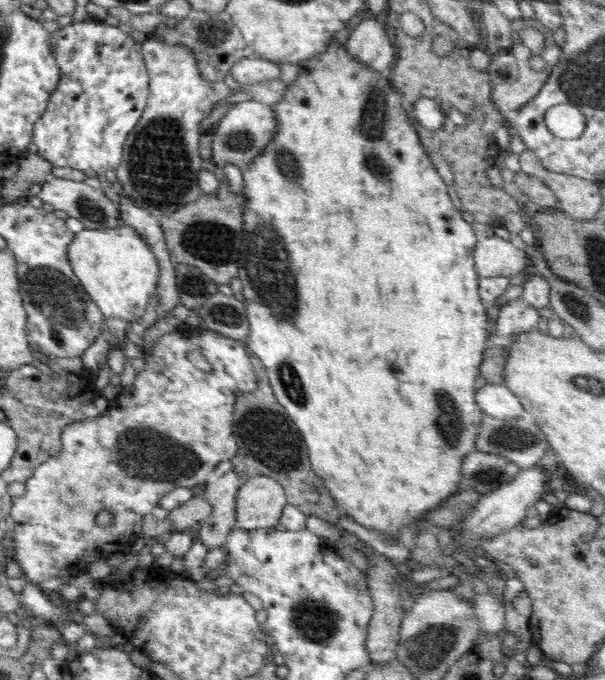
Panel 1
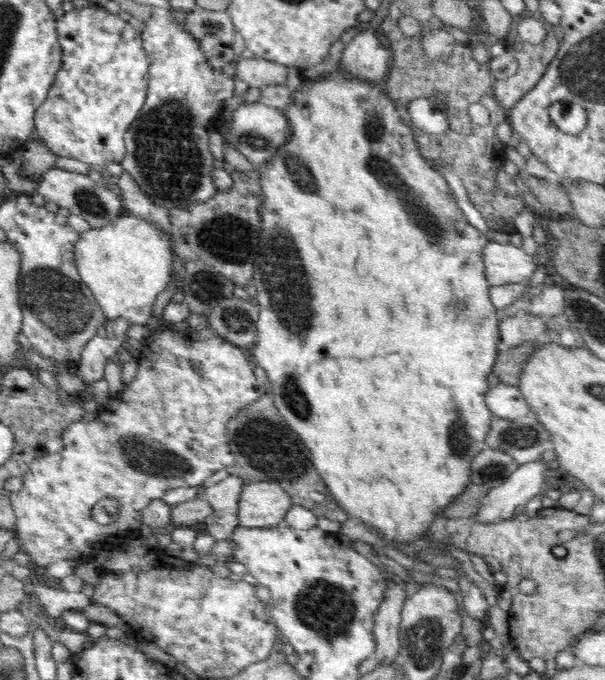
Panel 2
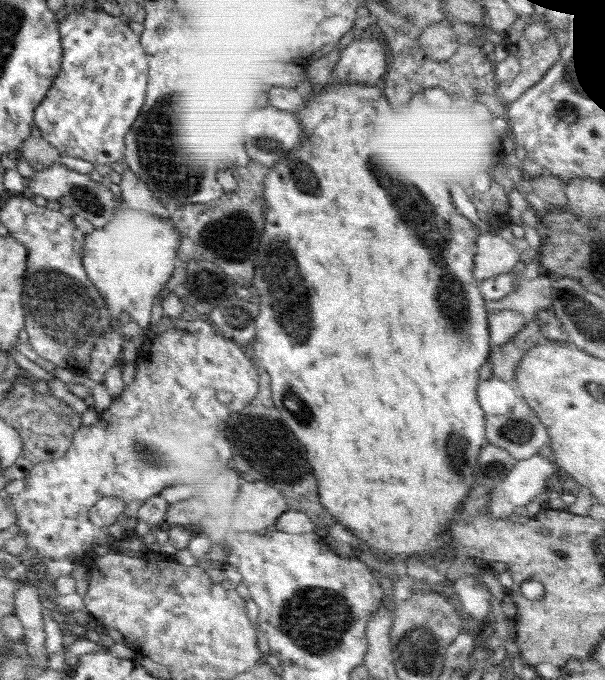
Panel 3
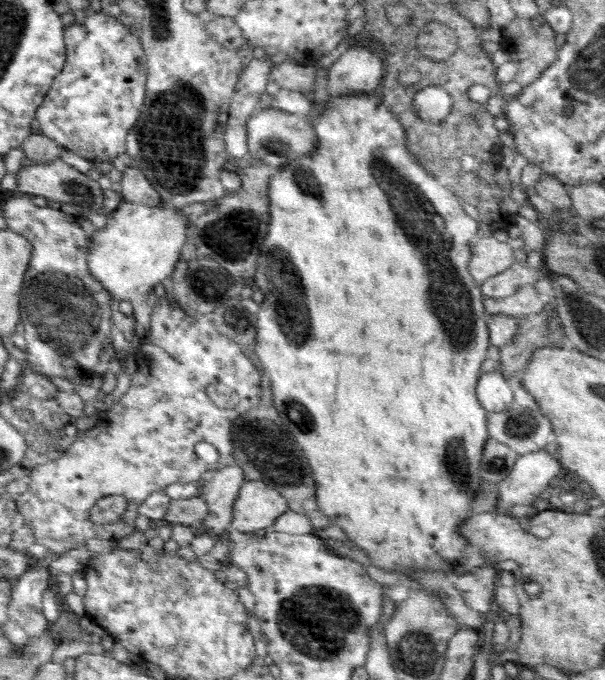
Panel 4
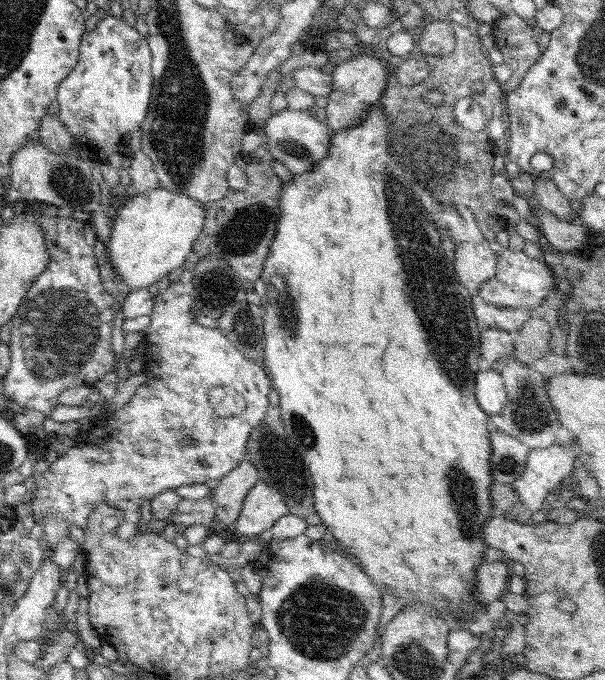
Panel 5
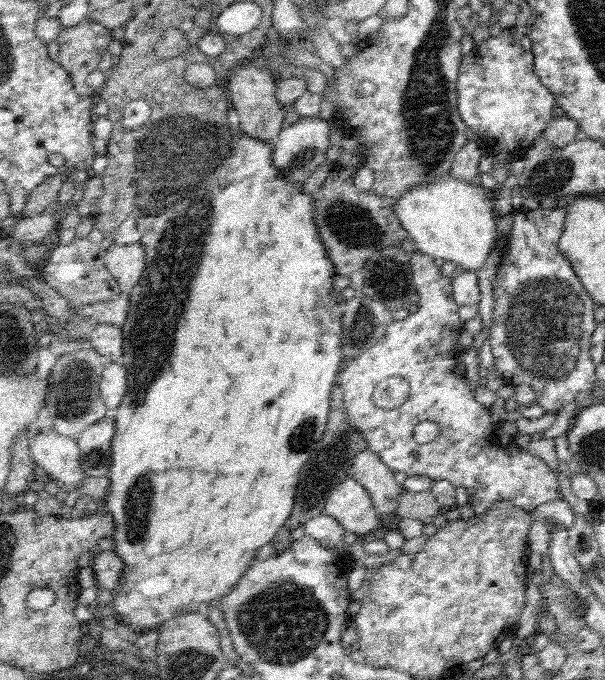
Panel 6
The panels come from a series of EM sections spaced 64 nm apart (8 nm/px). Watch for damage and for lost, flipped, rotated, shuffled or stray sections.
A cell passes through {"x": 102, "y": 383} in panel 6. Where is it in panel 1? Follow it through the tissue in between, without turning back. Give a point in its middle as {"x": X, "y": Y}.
{"x": 497, "y": 401}

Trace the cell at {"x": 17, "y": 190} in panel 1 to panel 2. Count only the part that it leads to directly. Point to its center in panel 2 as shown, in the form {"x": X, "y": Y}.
{"x": 38, "y": 159}

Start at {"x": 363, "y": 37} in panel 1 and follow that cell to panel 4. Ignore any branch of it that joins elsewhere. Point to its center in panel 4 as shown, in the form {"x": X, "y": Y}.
{"x": 359, "y": 70}

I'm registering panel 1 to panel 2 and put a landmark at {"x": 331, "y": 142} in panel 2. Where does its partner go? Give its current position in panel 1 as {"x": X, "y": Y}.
{"x": 328, "y": 141}

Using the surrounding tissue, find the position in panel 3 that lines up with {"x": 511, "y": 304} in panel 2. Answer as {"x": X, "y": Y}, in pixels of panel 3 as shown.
{"x": 500, "y": 296}

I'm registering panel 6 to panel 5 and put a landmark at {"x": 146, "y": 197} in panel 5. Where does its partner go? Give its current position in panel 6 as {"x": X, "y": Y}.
{"x": 463, "y": 193}

